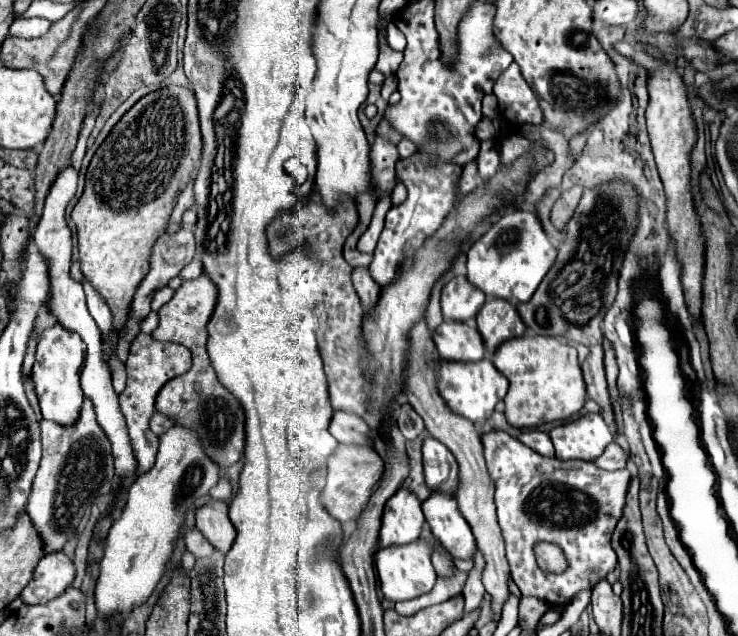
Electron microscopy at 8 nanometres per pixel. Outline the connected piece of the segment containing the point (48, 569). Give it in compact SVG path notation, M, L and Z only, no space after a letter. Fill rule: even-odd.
M63 552L43 556L33 572L31 582L23 588L21 600L25 604L45 604L63 594L73 580L75 566Z

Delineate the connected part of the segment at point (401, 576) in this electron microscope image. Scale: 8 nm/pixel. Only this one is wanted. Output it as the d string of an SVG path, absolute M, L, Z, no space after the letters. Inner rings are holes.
M421 538L411 546L393 546L391 550L377 550L375 566L379 572L381 592L385 600L391 600L391 602L403 602L403 600L411 600L421 594L427 594L433 590L437 582L437 574L431 564L431 544L423 542Z

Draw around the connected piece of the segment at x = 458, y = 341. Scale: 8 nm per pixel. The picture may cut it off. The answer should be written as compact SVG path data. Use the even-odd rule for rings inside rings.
M443 322L435 328L433 342L439 358L447 362L477 362L485 358L483 342L479 342L479 334L471 324Z

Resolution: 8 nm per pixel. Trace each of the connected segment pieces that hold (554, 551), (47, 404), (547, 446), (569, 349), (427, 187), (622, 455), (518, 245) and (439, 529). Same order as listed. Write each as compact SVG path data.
M539 544L535 550L539 550L539 566L543 566L543 570L565 570L567 562L563 558L563 552L559 550L559 546L551 546L551 544Z
M59 324L43 332L37 344L31 378L45 420L53 420L59 426L73 426L79 420L81 404L83 404L83 390L79 382L83 362L85 362L85 346L79 336L75 336L69 330L63 330Z
M531 430L531 432L521 432L519 434L519 440L529 446L531 450L543 454L543 456L555 456L555 450L553 450L553 444L551 444L551 438L549 434L541 432L541 430Z
M521 336L515 340L507 340L495 352L493 364L509 380L509 392L505 396L505 416L507 416L507 422L515 428L533 428L533 426L539 426L545 422L569 418L569 416L577 414L585 404L587 390L585 390L583 372L581 372L579 360L577 360L577 350L569 344L561 344L557 338Z
M415 152L413 156L399 160L397 162L397 176L403 180L407 186L407 200L393 206L387 212L385 218L385 228L379 236L379 244L373 254L373 262L369 266L371 278L381 286L389 286L399 274L407 268L413 266L415 254L419 248L423 248L425 240L431 238L447 218L447 214L453 210L455 202L455 190L457 182L461 178L461 166L449 160L441 160L435 154L419 154Z
M611 442L605 450L605 454L601 454L595 464L601 468L601 470L621 470L627 466L627 460L629 460L629 454L617 444L617 442Z
M515 208L495 218L491 228L471 244L467 252L467 280L483 290L487 298L529 302L555 260L557 250L549 242L537 212Z
M433 492L431 498L423 502L423 514L431 532L453 558L471 560L475 556L477 540L463 514L459 514L459 504L453 496Z

